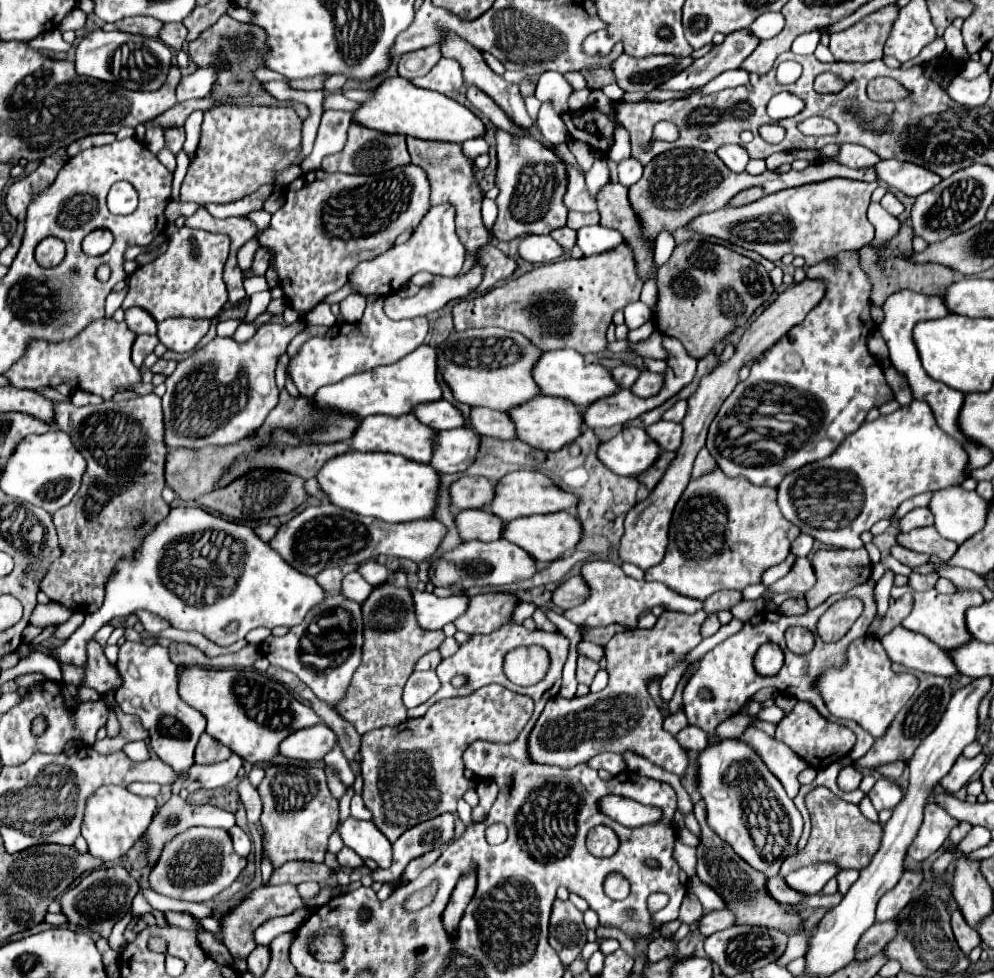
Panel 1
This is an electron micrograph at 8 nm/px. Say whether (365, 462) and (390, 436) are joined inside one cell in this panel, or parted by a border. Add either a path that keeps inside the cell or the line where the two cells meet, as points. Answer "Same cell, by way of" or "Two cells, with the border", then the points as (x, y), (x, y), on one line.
Two cells, with the border (351, 450), (361, 451), (364, 453), (393, 453), (407, 457), (409, 460), (412, 461), (419, 461), (420, 463), (431, 464)

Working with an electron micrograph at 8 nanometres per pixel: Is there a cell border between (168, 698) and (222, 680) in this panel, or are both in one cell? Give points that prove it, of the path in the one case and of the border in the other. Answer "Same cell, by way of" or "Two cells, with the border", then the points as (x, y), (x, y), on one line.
Two cells, with the border (180, 671), (178, 689), (180, 697), (206, 718), (207, 727), (205, 732)

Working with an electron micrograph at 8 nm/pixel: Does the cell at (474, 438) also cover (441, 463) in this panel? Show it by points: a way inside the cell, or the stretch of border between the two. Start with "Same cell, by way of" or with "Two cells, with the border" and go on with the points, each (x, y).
Same cell, by way of (446, 444), (440, 462)

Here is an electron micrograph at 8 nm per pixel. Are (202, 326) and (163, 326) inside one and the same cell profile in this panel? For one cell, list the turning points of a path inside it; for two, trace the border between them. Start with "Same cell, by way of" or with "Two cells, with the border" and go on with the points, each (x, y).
Same cell, by way of (195, 333)

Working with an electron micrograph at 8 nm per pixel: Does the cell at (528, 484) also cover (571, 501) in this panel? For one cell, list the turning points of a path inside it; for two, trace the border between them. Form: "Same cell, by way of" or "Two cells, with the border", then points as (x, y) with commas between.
Same cell, by way of (546, 495)

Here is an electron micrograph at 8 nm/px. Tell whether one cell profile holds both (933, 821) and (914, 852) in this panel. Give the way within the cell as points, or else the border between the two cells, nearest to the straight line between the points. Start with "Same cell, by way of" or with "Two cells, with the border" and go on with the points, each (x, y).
Same cell, by way of (931, 840)

